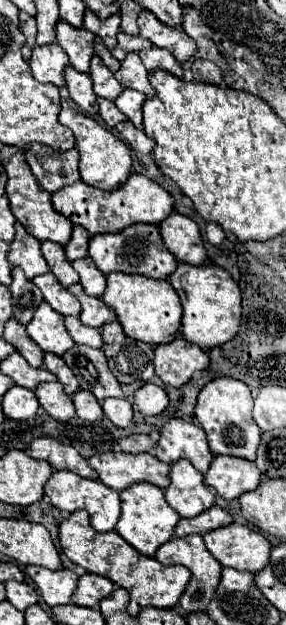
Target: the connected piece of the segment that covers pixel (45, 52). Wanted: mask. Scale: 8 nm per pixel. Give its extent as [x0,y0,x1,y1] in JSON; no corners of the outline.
[29,43,69,87]

